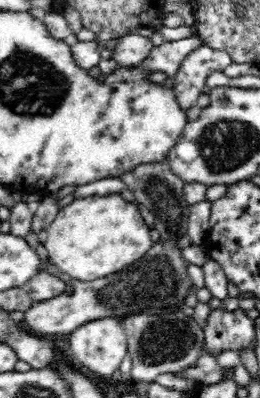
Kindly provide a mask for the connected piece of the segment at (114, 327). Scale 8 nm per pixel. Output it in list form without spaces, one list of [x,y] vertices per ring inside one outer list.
[[[104,317],[86,324],[81,324],[75,332],[69,334],[69,345],[73,352],[73,363],[83,372],[114,377],[123,357],[128,353],[128,342],[121,322],[113,317]]]

